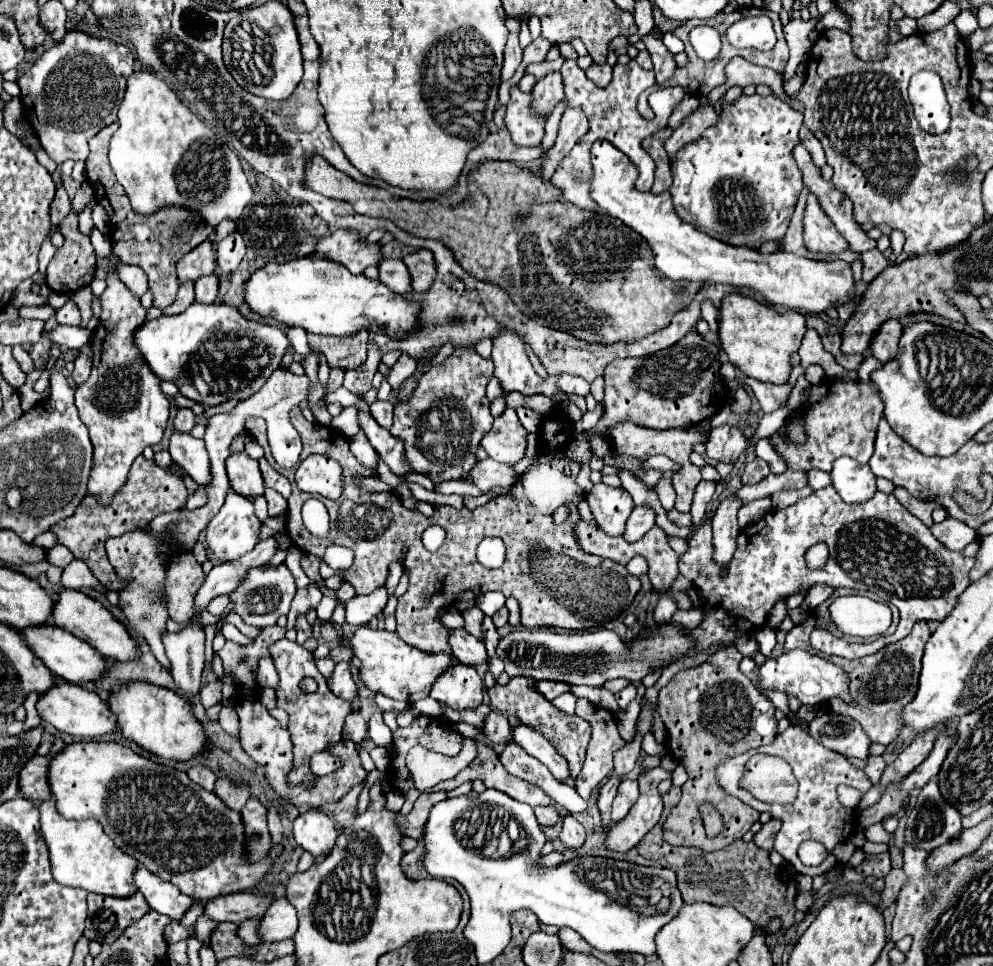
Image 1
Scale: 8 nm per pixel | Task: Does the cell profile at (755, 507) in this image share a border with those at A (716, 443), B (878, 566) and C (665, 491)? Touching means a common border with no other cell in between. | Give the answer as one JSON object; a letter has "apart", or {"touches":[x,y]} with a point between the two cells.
{"A":"apart","B":{"touches":[757,521]},"C":"apart"}

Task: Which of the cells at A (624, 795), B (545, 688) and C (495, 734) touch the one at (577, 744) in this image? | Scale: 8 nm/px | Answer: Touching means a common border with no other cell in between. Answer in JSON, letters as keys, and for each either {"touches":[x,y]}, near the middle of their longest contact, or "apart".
{"A":"apart","B":{"touches":[540,692]},"C":{"touches":[501,713]}}

